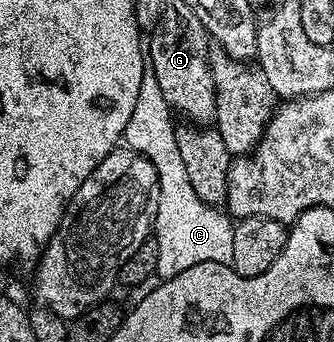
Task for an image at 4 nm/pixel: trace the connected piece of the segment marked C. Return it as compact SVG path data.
M146 54L144 55L144 74L140 78L140 94L136 94L136 106L132 109L132 118L128 118L128 126L124 133L124 144L125 147L131 148L133 152L138 152L144 158L148 158L148 162L152 162L152 166L156 170L156 174L158 175L158 213L154 215L152 239L145 240L145 242L126 259L124 266L118 272L118 280L121 281L121 283L126 283L127 286L133 286L140 282L144 282L144 278L155 275L155 273L157 273L162 280L170 280L176 274L188 270L188 266L196 266L200 262L216 262L217 264L228 265L232 262L232 234L234 233L234 224L229 215L221 214L222 216L218 216L219 209L214 206L207 206L206 203L198 197L196 190L192 190L192 182L188 182L188 170L184 170L184 161L180 159L180 146L176 142L178 128L176 127L176 123L174 124L174 119L176 119L175 113L168 106L168 102L164 102L164 94L161 92L159 84L156 83L156 70L152 70L152 58L149 54Z

